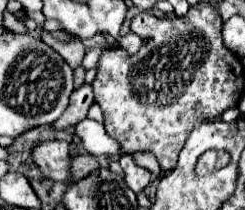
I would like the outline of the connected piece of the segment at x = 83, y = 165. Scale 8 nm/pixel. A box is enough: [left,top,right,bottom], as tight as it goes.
[71,155,101,179]

